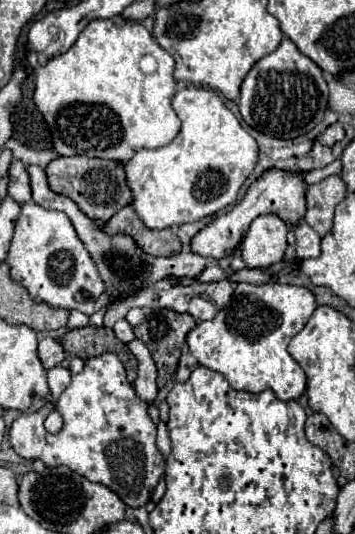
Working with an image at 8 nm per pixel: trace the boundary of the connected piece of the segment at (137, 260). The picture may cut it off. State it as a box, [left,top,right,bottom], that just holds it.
[27,166,207,300]

